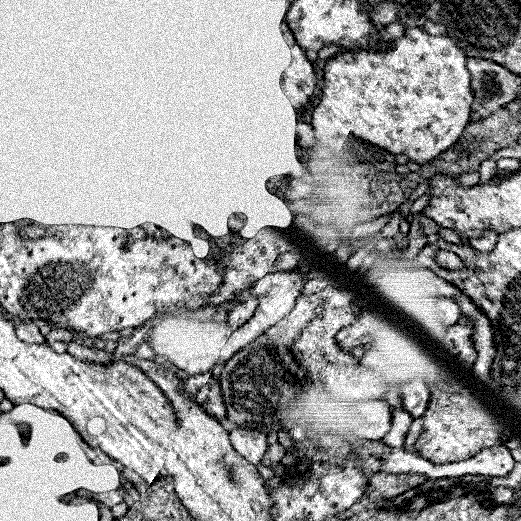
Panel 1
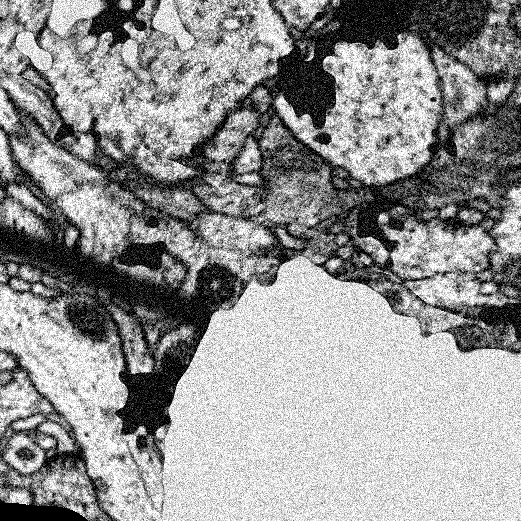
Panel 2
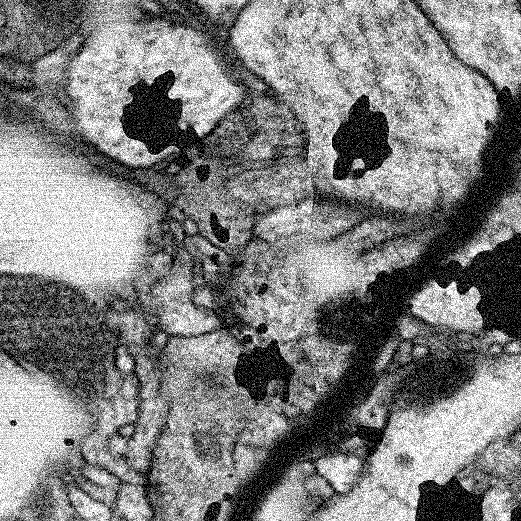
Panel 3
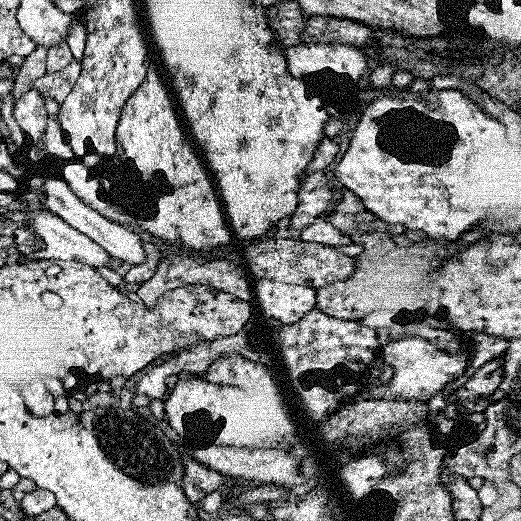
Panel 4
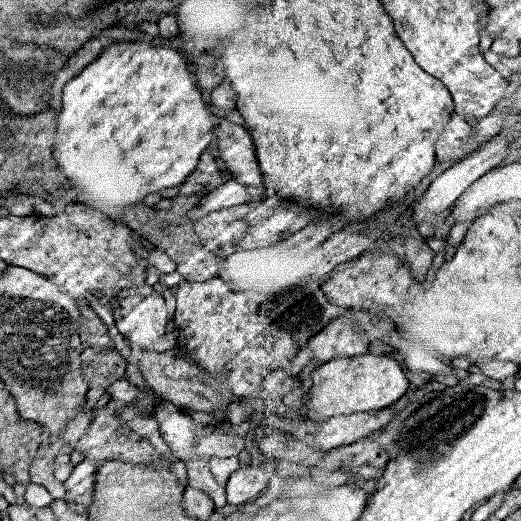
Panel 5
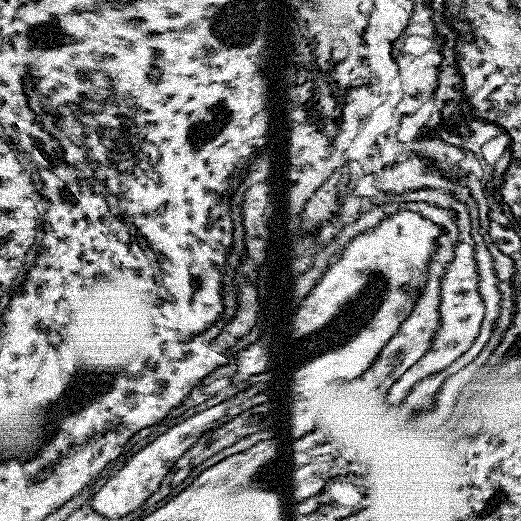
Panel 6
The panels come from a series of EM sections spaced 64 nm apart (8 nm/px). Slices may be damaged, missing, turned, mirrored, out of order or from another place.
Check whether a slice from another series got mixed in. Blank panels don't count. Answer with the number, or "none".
6

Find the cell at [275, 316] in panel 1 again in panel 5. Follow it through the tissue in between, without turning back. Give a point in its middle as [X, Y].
[340, 339]

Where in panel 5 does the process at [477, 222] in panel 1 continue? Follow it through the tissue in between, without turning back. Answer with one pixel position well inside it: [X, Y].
[84, 255]

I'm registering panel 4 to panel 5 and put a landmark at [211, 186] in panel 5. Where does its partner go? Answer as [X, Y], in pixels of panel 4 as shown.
[346, 226]

